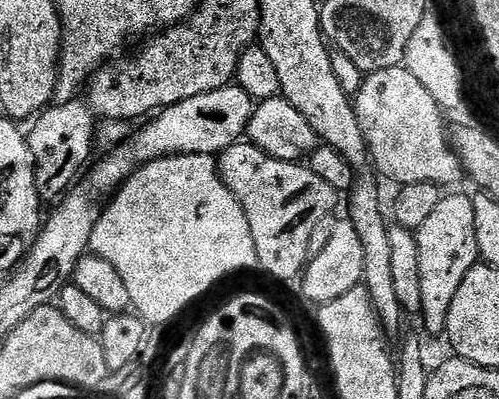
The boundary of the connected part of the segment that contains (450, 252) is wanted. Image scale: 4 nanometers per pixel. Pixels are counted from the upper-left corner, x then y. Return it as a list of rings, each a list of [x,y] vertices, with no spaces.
[[[447,196],[440,199],[437,210],[415,233],[417,250],[421,254],[421,298],[423,310],[421,319],[433,335],[442,337],[447,330],[449,306],[457,298],[465,274],[480,263],[477,250],[477,218],[473,212],[473,199],[468,196]]]

